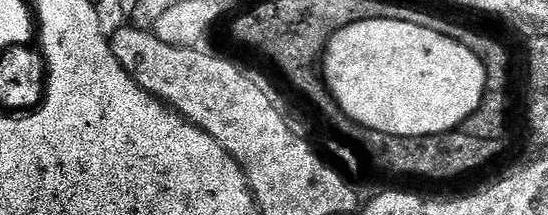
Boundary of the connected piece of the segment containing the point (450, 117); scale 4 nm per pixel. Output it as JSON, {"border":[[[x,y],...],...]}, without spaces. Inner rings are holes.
{"border":[[[378,17],[343,28],[325,44],[324,63],[323,80],[347,117],[367,130],[375,129],[388,135],[446,135],[468,124],[485,96],[485,66],[471,49],[467,49],[467,45],[443,33],[435,33],[435,29],[411,25],[407,21]]]}

